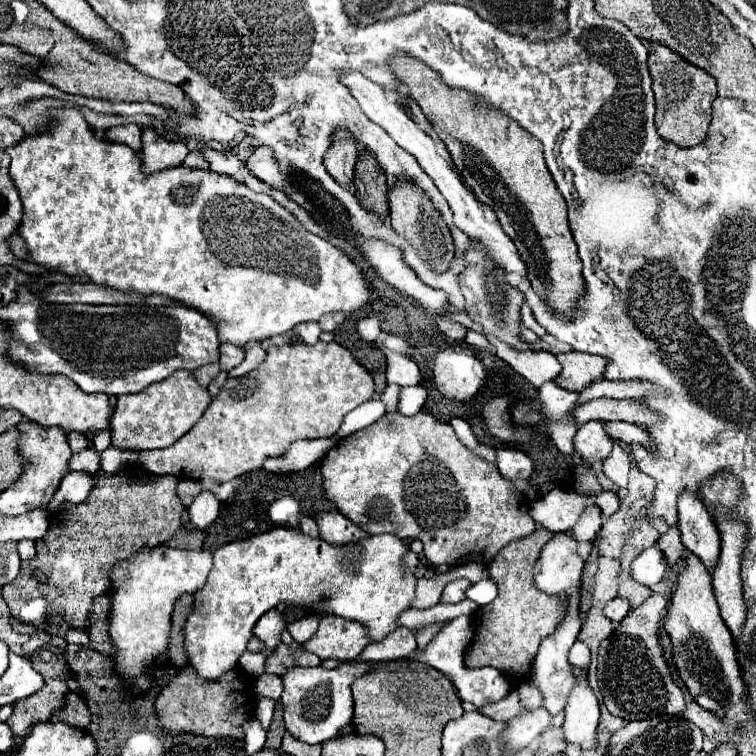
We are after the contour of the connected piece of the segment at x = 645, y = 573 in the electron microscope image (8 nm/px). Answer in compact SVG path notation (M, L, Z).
M651 546L647 550L643 550L631 564L631 574L635 580L639 580L641 584L645 586L653 586L657 582L663 580L665 572L667 572L667 558L665 554L657 548L657 546Z

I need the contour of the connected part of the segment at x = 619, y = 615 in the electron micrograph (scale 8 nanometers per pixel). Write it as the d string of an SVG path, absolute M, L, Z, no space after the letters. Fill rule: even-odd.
M615 598L615 600L611 600L607 606L605 606L605 616L607 618L611 618L613 622L621 622L625 616L627 616L627 612L631 610L631 604L629 604L629 600L627 598Z

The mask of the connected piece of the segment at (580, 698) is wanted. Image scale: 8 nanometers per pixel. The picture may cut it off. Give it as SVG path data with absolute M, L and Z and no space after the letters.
M587 672L577 678L577 684L565 706L563 736L567 746L577 746L591 750L597 746L597 724L599 724L599 704L589 686Z

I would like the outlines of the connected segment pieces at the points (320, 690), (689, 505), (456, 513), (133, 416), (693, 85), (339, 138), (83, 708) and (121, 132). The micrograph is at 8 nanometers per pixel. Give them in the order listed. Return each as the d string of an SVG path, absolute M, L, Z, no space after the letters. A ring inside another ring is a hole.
M343 662L333 670L317 668L289 668L283 674L283 708L285 708L285 728L291 736L307 744L321 744L335 738L335 734L347 726L353 718L353 696L351 680L361 678L369 670L375 670L377 662Z
M683 490L677 502L679 508L679 530L683 546L693 552L711 570L719 558L721 538L713 516L697 494Z
M391 412L375 424L343 438L321 460L325 492L331 502L369 534L397 534L401 540L421 540L423 556L431 566L459 566L465 562L487 564L513 540L529 536L535 522L529 516L529 500L505 480L497 466L479 458L455 434L451 424L435 420L427 412L403 416Z
M177 370L169 378L147 386L143 392L119 396L111 422L113 446L123 450L167 448L197 424L209 402L211 396L207 388L203 388L189 370Z
M647 42L647 48L649 48L647 62L651 74L651 88L657 106L655 114L657 132L663 138L687 148L703 142L711 122L711 104L717 98L715 80L705 70L689 64L687 60L683 60L679 54L675 54L671 48L663 44Z
M339 128L333 138L335 142L329 146L327 154L323 156L325 168L339 184L351 186L353 168L357 162L357 144L345 128Z
M69 692L65 698L65 704L61 710L57 710L51 718L59 718L59 722L65 722L69 726L79 726L79 728L87 728L91 716L87 710L87 704L83 702L83 698L75 692Z
M127 124L127 126L115 126L105 132L105 136L113 142L121 142L131 146L135 152L141 150L141 134L143 130L137 124Z

